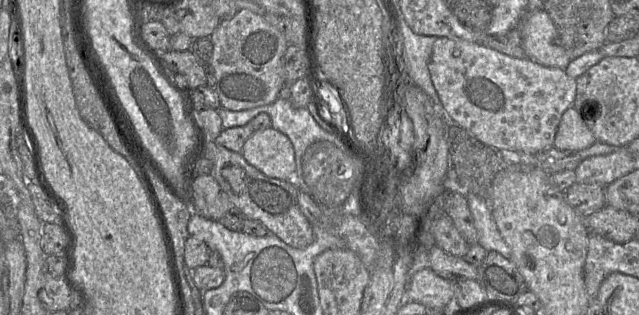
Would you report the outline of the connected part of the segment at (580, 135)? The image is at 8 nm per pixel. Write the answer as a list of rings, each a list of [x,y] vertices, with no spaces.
[[[573,106],[569,107],[562,115],[553,146],[560,150],[580,151],[596,141],[580,113]]]

